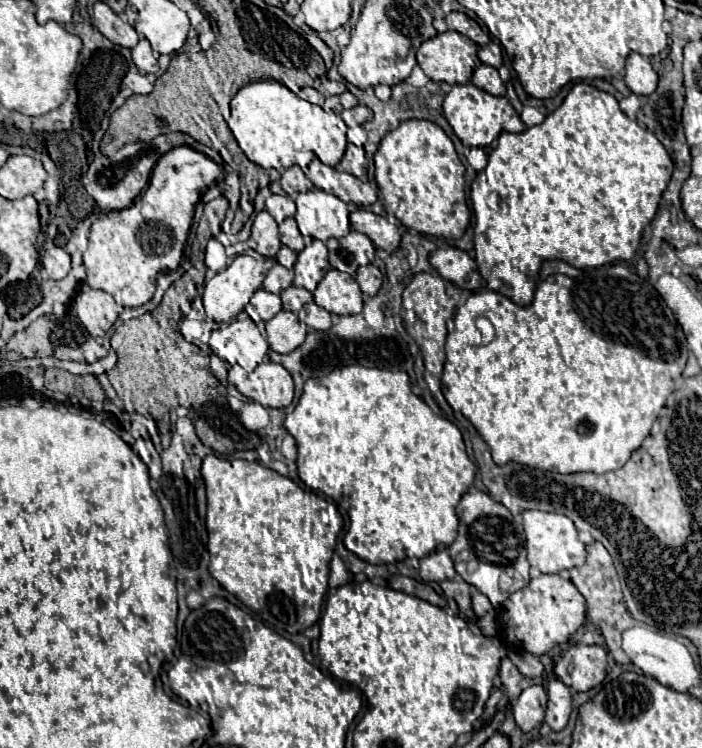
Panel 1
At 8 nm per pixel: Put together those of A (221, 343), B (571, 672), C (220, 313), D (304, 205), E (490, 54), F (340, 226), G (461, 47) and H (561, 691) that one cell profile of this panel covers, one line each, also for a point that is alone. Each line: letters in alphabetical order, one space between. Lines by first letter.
A
B
C
D F
E
G
H

